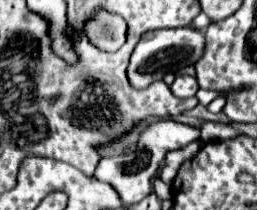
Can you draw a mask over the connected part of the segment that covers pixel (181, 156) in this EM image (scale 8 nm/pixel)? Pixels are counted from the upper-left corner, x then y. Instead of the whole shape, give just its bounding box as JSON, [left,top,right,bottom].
[161,142,201,184]

